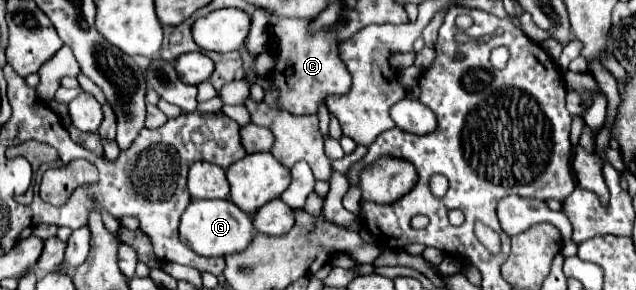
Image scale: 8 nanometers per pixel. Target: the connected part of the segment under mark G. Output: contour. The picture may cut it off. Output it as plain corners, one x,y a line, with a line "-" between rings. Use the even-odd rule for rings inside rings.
192,200
180,222
180,240
200,256
226,256
242,252
252,242
254,232
252,216
240,212
240,208
228,200

